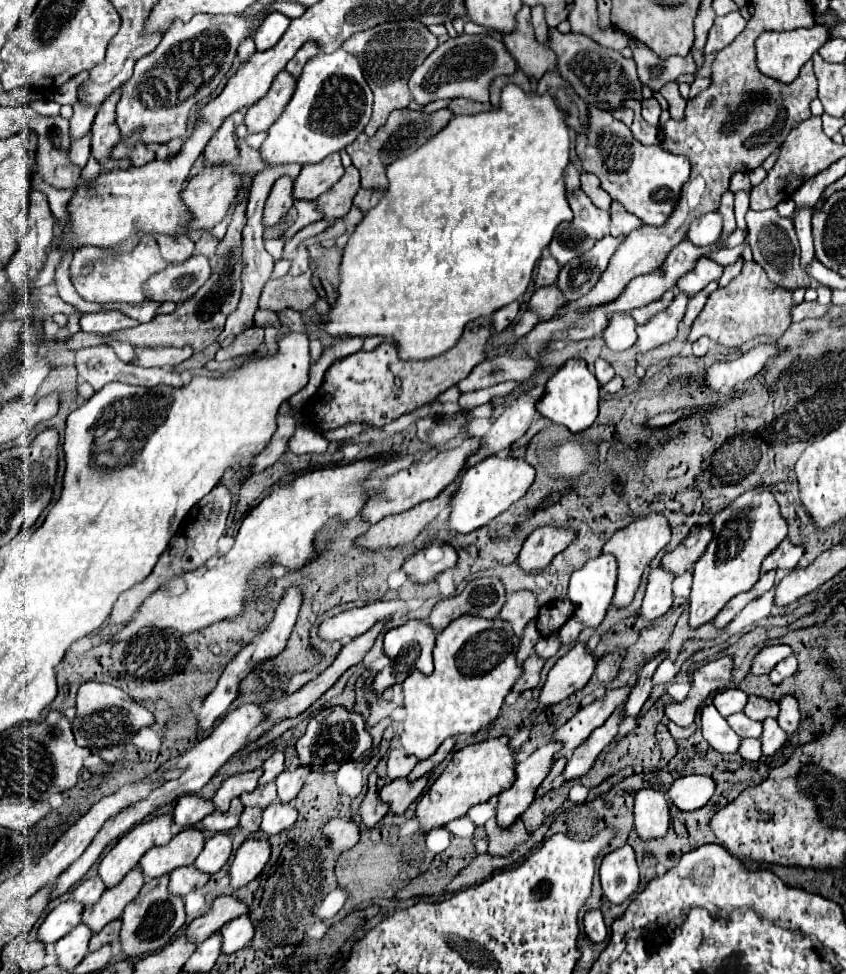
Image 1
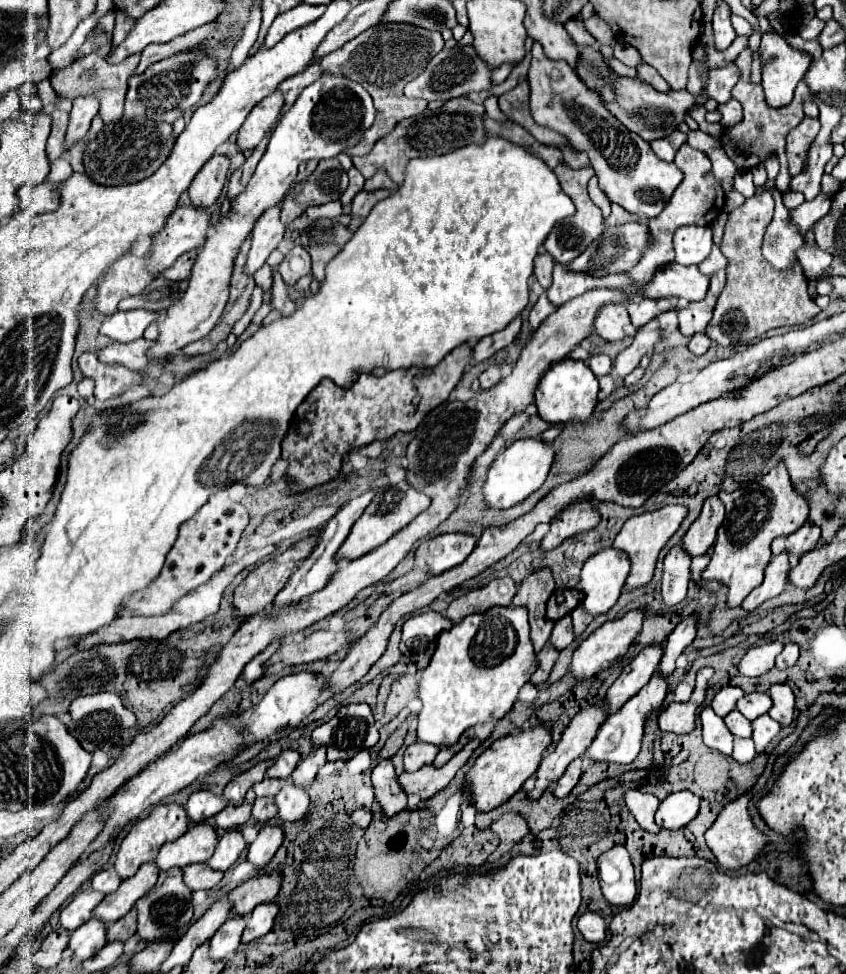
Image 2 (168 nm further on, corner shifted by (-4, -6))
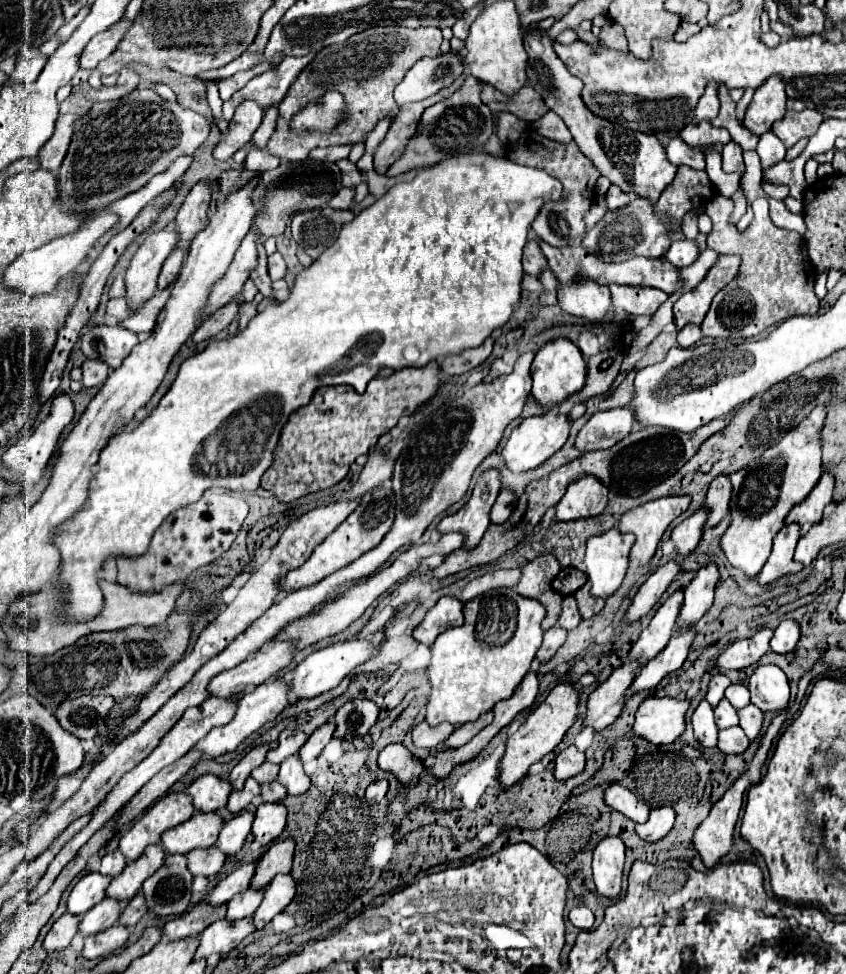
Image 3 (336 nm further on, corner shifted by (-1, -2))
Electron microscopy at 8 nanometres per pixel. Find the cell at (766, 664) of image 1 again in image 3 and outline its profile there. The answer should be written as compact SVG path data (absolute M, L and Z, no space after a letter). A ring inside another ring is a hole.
M758 630L750 638L736 640L718 656L718 666L724 670L744 670L756 664L770 650L772 630Z

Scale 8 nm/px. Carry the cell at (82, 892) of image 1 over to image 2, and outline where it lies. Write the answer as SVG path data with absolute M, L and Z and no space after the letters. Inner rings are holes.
M113 866L103 868L101 872L97 872L97 874L91 878L91 888L93 888L93 890L99 890L99 892L103 892L103 894L115 892L115 890L119 888L119 884L121 884L121 878L119 878L119 874L115 872Z

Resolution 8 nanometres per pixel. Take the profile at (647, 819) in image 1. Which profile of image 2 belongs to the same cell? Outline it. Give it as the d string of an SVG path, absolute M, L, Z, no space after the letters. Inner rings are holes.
M627 790L623 794L623 800L643 830L653 832L653 834L659 832L659 826L655 826L655 820L653 820L655 810L659 808L659 800L653 794L643 794L639 790Z

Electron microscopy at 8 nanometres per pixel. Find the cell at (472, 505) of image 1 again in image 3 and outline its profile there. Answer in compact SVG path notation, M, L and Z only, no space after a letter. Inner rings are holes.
M552 408L542 416L526 418L518 428L512 430L512 434L502 450L506 468L514 474L524 474L528 470L536 470L542 462L546 462L552 454L556 454L564 446L564 442L568 440L568 434L570 434L570 420L566 414L558 416L558 408Z

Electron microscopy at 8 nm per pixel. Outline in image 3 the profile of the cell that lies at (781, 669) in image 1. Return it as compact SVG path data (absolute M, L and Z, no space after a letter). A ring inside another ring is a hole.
M784 620L776 630L774 636L770 640L770 646L776 654L788 654L794 650L796 642L800 638L800 630L798 624L794 620Z

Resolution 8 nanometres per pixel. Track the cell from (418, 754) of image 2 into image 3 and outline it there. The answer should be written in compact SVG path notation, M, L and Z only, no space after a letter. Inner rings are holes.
M422 722L412 730L412 742L416 748L436 748L452 734L452 730L454 726L448 722L438 724L436 728L430 728L426 722Z

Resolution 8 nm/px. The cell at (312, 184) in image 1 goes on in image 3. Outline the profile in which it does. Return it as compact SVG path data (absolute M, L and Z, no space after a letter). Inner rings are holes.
M306 158L302 162L282 162L278 168L262 174L258 188L254 190L252 198L258 208L254 224L266 238L278 236L286 230L290 216L302 210L324 208L340 188L342 188L342 172L334 162L320 162L312 158Z

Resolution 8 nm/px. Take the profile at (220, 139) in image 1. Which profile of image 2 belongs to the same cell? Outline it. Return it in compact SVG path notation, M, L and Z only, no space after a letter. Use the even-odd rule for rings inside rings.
M215 154L195 176L195 180L189 186L189 198L191 206L199 208L211 208L215 200L219 198L229 170L229 158L223 154Z

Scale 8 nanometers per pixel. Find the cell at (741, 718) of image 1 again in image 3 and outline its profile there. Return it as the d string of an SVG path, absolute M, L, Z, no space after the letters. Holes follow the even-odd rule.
M726 698L714 708L714 716L716 716L718 728L732 728L732 726L738 726L738 710L736 710Z

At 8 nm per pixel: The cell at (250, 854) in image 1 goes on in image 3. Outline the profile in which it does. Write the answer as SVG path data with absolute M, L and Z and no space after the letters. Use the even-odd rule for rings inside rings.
M260 804L252 824L252 836L260 846L270 846L286 826L286 808L282 804Z

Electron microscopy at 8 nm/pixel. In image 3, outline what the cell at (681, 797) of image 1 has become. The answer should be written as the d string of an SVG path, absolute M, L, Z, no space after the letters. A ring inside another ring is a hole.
M660 806L660 808L654 808L650 812L650 818L646 824L636 826L636 832L642 840L656 842L672 830L674 820L676 820L676 810L672 806Z

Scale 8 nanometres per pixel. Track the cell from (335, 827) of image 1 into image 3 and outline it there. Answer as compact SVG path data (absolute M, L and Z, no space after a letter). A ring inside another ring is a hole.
M376 780L366 788L366 800L368 802L380 802L386 796L388 780Z

